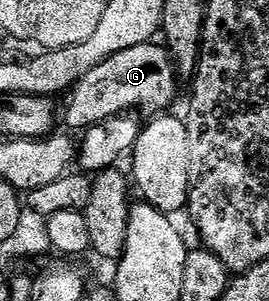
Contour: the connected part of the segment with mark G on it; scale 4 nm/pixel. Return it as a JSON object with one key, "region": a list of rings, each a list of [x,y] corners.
{"region":[[[156,43],[132,44],[130,48],[98,59],[68,93],[69,105],[63,108],[64,123],[66,120],[71,127],[84,130],[112,116],[141,112],[161,114],[172,109],[169,107],[177,96],[179,77],[169,49]]]}

